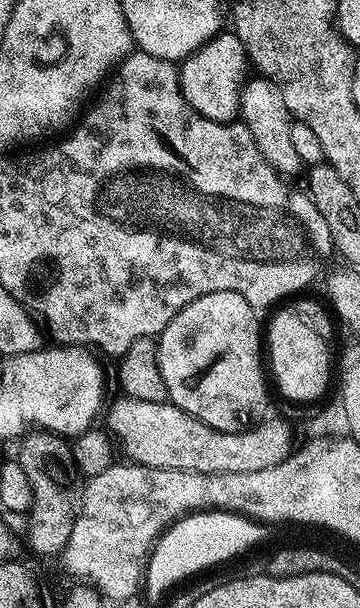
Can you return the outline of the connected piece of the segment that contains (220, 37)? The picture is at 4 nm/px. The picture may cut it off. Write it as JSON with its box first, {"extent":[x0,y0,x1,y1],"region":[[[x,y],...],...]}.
{"extent":[181,32,248,122],"region":[[[219,32],[181,63],[182,94],[190,107],[205,118],[229,122],[239,113],[238,102],[242,99],[242,87],[248,78],[246,66],[248,68],[246,49],[237,34]]]}

